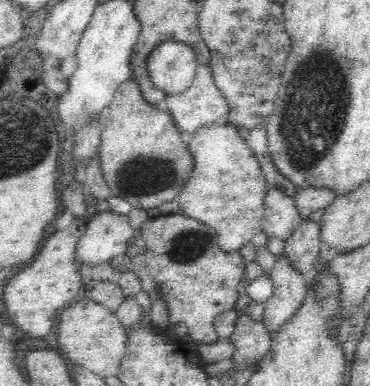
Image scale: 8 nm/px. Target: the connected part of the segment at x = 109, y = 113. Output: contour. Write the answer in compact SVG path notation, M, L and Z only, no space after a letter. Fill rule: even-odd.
M137 80L124 81L116 89L111 104L104 112L104 130L100 135L98 157L103 177L109 186L110 193L128 201L132 207L151 209L162 203L173 201L181 193L191 172L193 171L193 154L188 147L186 137L177 128L169 111L159 109L157 105L148 103L141 91Z

